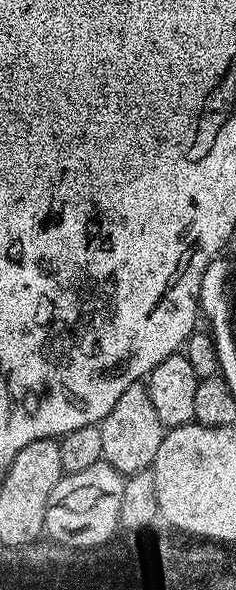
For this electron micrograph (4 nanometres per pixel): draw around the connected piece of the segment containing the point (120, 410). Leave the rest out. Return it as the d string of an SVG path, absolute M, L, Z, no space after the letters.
M143 381L130 384L130 388L118 396L118 404L110 408L110 412L98 425L102 432L103 461L125 476L151 467L166 433L165 426L158 420L158 412L154 412L154 404L150 404L150 392Z

